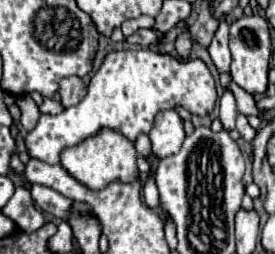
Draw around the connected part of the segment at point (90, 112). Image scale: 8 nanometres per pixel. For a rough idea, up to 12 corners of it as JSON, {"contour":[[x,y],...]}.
{"contour":[[149,48],[107,54],[87,96],[43,114],[25,144],[59,164],[63,148],[115,130],[149,134],[179,104],[211,114],[201,60]]}

